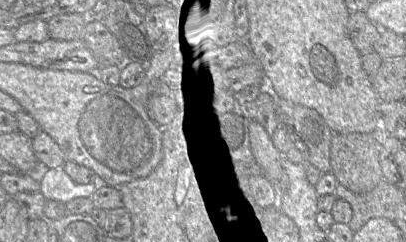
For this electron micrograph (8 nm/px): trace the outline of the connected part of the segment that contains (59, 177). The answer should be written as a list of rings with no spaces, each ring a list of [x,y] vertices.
[[[63,167],[46,168],[39,173],[40,192],[46,200],[67,203],[80,197],[91,197],[99,184],[77,184],[64,171]]]

